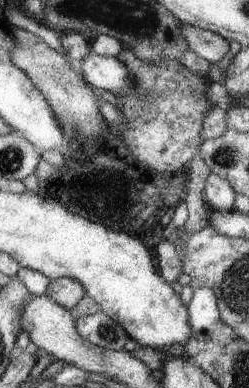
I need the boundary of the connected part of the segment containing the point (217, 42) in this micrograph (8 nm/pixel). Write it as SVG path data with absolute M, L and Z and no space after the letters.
M181 24L181 32L183 38L187 40L190 50L210 64L218 63L230 51L230 42L219 36L219 34L189 24Z

